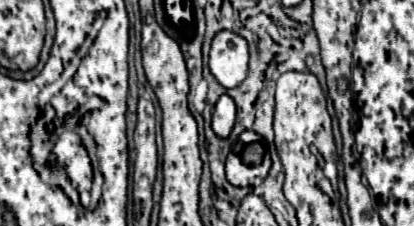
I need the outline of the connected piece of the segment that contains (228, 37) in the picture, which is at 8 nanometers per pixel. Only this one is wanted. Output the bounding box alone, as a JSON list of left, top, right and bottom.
[210,30,248,88]

